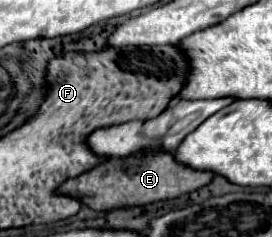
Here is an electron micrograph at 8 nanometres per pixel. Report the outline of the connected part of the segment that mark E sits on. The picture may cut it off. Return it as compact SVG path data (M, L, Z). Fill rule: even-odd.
M146 153L146 155L138 155L136 159L100 163L94 169L62 183L56 193L74 197L94 211L112 211L112 209L142 207L156 201L176 199L184 193L192 193L208 185L210 181L212 181L212 173L184 167L174 159L172 153Z

